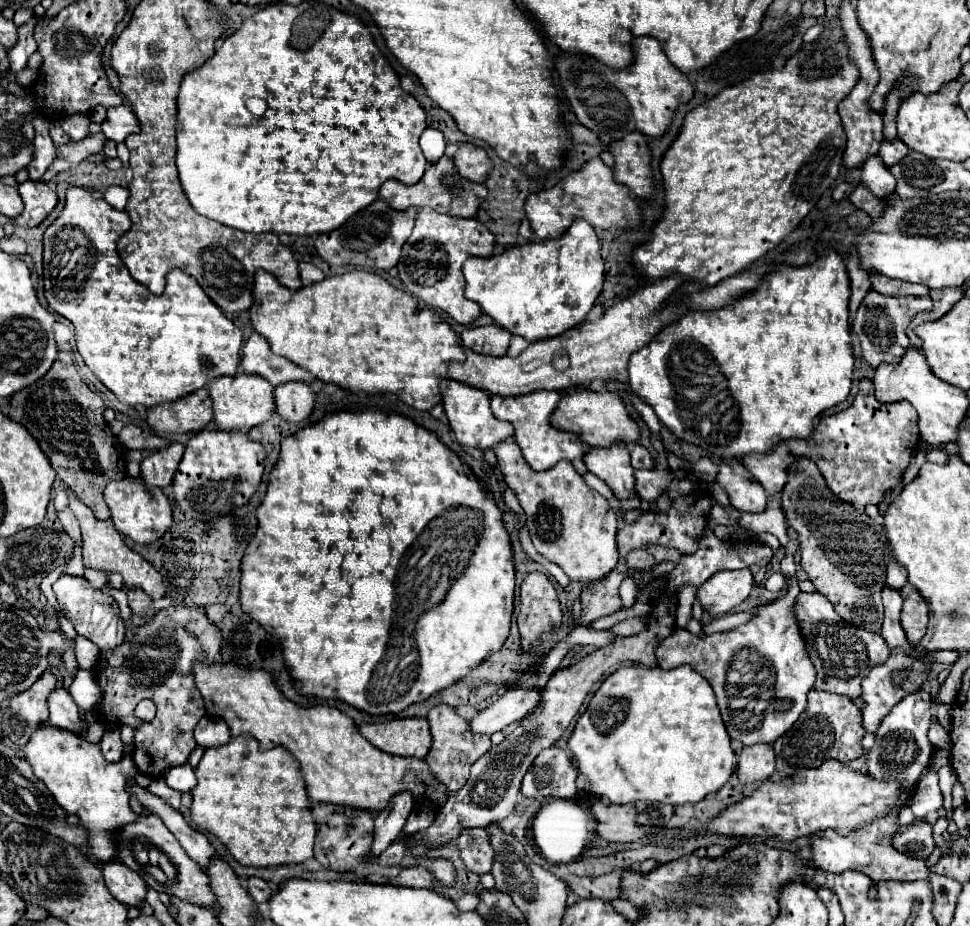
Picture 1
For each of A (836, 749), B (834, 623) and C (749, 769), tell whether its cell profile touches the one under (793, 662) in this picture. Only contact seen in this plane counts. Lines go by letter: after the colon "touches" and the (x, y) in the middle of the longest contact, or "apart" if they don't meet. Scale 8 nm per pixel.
A: touches (798, 717)
B: touches (804, 641)
C: touches (756, 744)

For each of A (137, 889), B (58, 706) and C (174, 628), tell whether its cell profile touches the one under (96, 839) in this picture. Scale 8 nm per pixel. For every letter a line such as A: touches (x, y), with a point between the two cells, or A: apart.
A: touches (106, 861)
B: touches (66, 728)
C: touches (134, 761)

